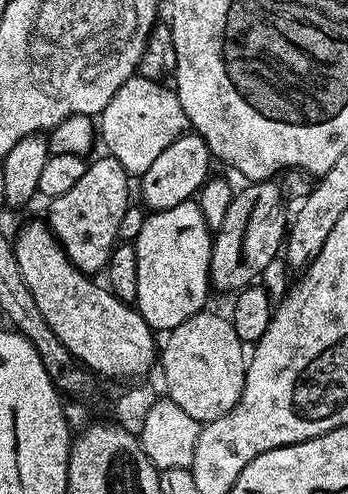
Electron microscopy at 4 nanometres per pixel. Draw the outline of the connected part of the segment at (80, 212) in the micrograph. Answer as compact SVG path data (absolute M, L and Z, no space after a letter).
M102 154L94 164L86 167L85 173L71 190L48 201L49 229L60 240L62 250L80 272L94 274L108 265L119 240L123 214L131 205L129 180L130 173L114 156Z

